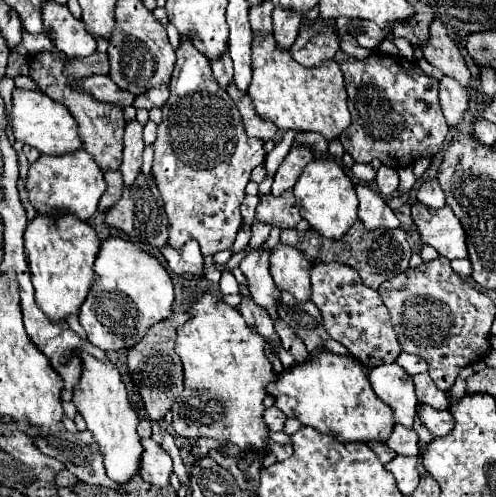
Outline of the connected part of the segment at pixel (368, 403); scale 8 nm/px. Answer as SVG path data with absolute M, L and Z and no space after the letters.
M329 351L315 353L305 363L297 363L293 369L285 369L273 389L275 407L279 407L287 417L299 419L303 425L313 427L325 435L347 441L387 441L393 433L393 413L391 409L373 393L367 379L365 367L345 355L335 355Z

